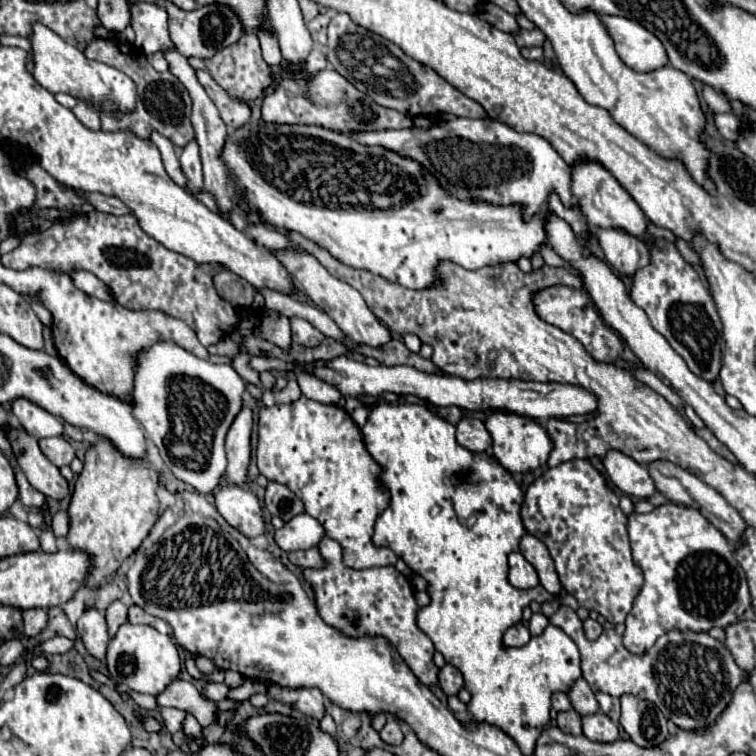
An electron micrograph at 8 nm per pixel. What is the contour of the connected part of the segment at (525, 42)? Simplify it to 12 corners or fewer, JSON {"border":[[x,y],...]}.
{"border":[[519,30],[517,44],[543,46],[545,34],[535,30]]}

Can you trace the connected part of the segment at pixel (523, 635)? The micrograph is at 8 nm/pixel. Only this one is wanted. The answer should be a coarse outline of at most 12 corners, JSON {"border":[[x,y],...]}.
{"border":[[523,624],[505,632],[505,646],[523,646],[531,638]]}

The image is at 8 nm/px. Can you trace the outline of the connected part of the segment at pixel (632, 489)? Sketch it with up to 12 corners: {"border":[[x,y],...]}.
{"border":[[619,450],[601,458],[611,482],[631,498],[649,498],[645,466]]}

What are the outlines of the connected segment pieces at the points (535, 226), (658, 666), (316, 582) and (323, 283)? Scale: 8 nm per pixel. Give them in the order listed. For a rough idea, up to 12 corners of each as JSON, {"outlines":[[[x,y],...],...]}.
{"outlines":[[[321,126],[221,152],[263,220],[407,288],[531,258],[545,214],[461,202]],[[561,604],[593,692],[633,694],[683,730],[731,702],[745,672],[709,634],[669,632],[631,654],[613,628],[587,640]],[[331,538],[303,570],[321,618],[347,636],[385,636],[437,684],[413,584],[395,566],[355,570]],[[303,248],[271,250],[317,308],[357,344],[389,330],[361,294]]]}

